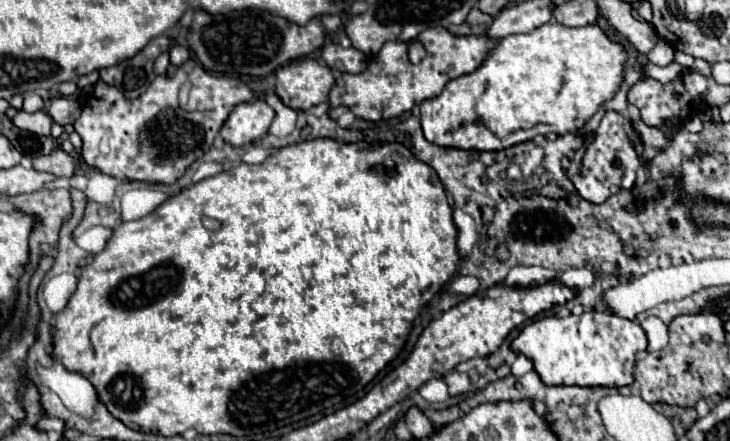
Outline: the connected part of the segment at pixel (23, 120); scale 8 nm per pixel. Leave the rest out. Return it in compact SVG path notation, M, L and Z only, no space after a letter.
M19 110L17 116L13 118L13 124L21 130L27 130L27 132L33 132L33 134L45 134L49 136L51 134L51 116L45 114L43 110L39 112L25 112L25 110Z

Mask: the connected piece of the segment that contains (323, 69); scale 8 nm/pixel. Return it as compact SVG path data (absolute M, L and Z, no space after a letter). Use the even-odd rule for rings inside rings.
M299 60L281 66L277 72L275 92L285 106L293 110L309 110L329 100L329 92L335 86L329 66L321 66L317 60Z

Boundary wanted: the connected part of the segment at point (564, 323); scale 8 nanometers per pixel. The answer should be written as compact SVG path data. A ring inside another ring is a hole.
M583 312L581 316L543 318L521 328L511 350L527 356L547 386L631 386L635 354L647 348L647 336L639 322L611 312Z

